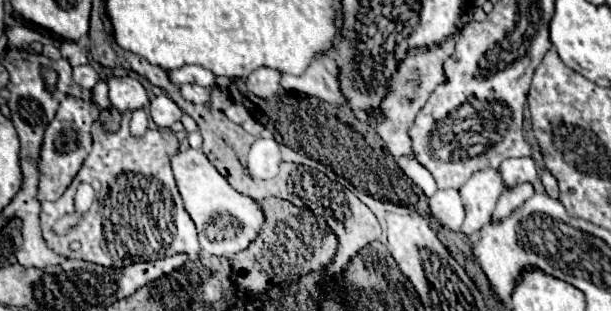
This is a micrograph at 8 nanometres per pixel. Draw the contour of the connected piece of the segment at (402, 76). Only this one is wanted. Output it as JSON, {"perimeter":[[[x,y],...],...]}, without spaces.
{"perimeter":[[[453,35],[445,45],[439,47],[431,47],[425,51],[413,51],[409,53],[409,57],[399,65],[395,77],[391,79],[391,91],[383,101],[383,111],[387,113],[387,119],[383,123],[375,123],[371,119],[371,113],[367,113],[369,123],[375,127],[375,131],[379,133],[379,137],[385,141],[387,149],[391,155],[411,155],[411,139],[407,137],[407,129],[411,127],[417,111],[425,105],[427,97],[431,95],[431,91],[445,81],[443,77],[443,61],[453,53],[453,45],[455,45],[457,35]]]}

